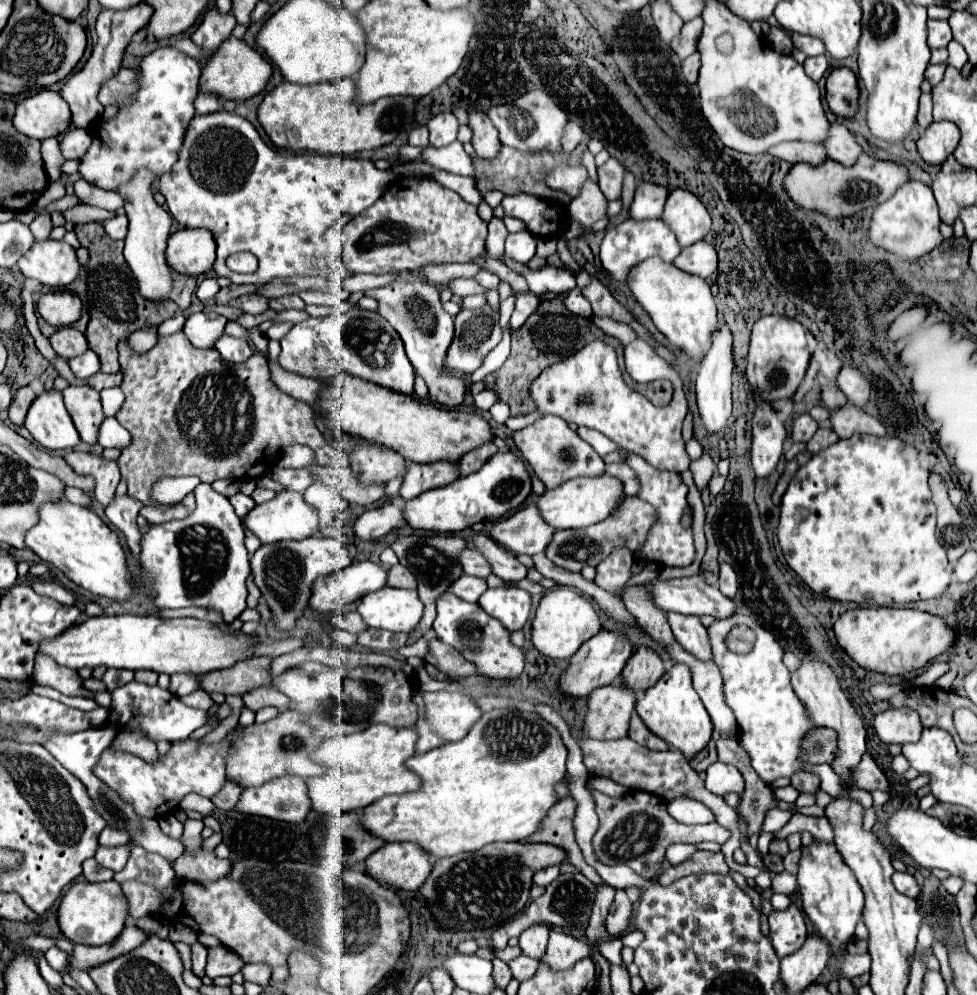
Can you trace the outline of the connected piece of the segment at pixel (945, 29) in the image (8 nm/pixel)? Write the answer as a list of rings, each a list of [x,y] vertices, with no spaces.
[[[929,20],[929,48],[945,48],[951,42],[951,28],[947,20]]]

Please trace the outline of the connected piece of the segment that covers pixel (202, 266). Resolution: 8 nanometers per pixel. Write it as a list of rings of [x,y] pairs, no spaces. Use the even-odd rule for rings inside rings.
[[[183,228],[167,240],[167,264],[185,276],[199,276],[215,262],[215,240],[205,228]]]

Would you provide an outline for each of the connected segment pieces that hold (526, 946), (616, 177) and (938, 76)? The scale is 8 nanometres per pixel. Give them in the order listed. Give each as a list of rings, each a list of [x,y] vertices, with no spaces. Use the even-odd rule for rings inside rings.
[[[533,924],[519,936],[519,946],[525,956],[539,960],[545,952],[547,938],[549,938],[549,926],[547,924]]]
[[[609,158],[603,166],[597,168],[597,178],[599,178],[599,188],[607,196],[607,200],[617,200],[621,196],[623,166],[615,158]]]
[[[937,64],[937,66],[927,66],[925,70],[925,78],[929,80],[931,86],[939,84],[943,80],[943,72],[945,72],[945,64]]]

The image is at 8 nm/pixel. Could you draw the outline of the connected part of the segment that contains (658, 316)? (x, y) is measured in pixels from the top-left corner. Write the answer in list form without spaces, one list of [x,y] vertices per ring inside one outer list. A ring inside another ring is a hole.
[[[655,256],[631,268],[631,276],[627,276],[627,286],[637,302],[649,312],[657,330],[665,334],[673,346],[683,350],[693,360],[703,358],[703,354],[711,346],[713,332],[719,328],[717,308],[709,284],[703,278],[681,272],[679,268],[675,268],[675,264],[663,262]]]

